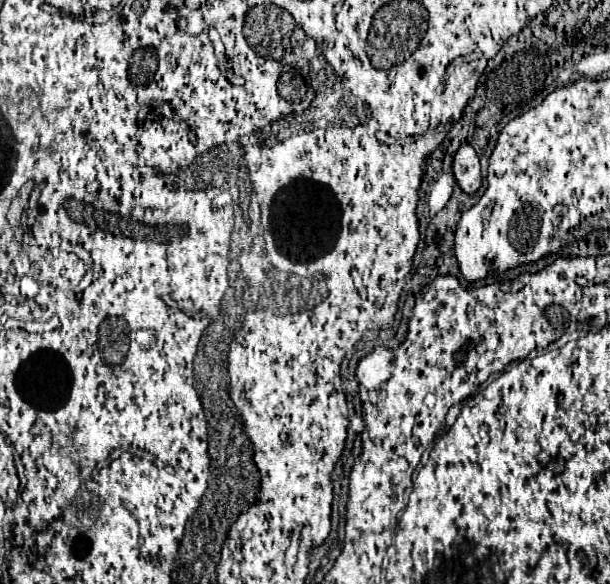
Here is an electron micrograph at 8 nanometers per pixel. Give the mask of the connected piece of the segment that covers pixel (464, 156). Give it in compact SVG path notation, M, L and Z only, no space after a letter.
M461 145L453 157L453 175L461 191L475 193L481 187L479 157L471 145Z

